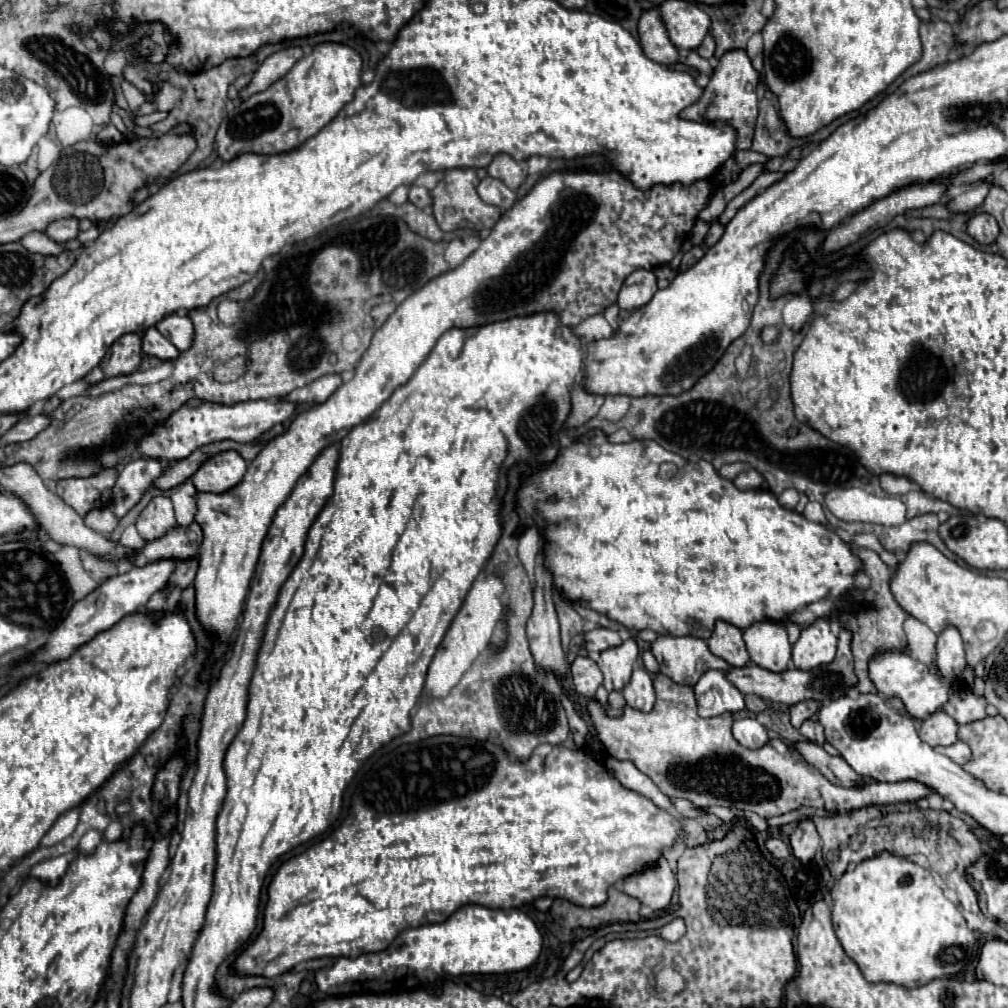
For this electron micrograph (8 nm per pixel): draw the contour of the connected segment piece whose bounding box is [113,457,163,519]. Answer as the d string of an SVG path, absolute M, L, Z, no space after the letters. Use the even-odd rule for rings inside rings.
M135 459L123 465L117 483L113 487L113 513L117 519L125 517L125 513L135 507L145 491L153 485L157 477L161 477L163 469L157 459Z

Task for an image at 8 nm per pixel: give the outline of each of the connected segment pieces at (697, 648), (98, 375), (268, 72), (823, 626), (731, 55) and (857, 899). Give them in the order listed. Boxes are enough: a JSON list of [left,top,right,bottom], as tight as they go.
[[651,635,729,685],[85,333,141,383],[239,47,303,99],[791,617,837,669],[681,49,759,149],[831,851,975,987]]

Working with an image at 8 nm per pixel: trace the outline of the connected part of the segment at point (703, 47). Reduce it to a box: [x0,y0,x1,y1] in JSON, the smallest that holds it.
[697,33,715,59]

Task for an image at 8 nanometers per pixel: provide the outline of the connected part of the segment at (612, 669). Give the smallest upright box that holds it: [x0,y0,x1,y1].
[597,639,639,691]

